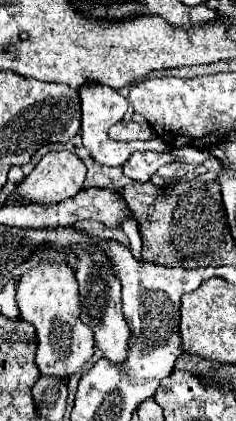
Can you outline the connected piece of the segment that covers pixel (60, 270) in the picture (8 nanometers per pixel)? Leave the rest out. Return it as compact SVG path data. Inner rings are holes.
M41 260L39 266L27 270L17 282L17 304L21 318L37 328L37 366L45 376L67 378L79 372L93 356L93 334L81 322L81 302L77 292L75 270L67 262Z

